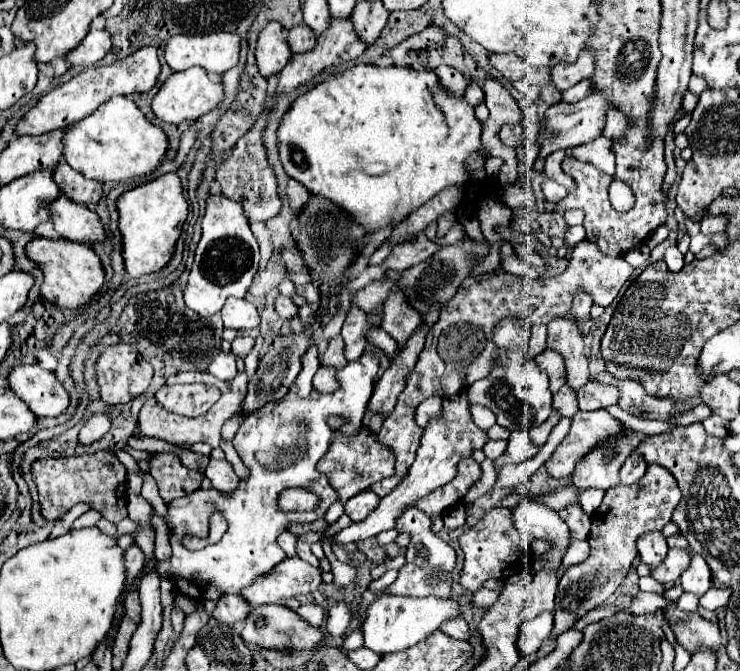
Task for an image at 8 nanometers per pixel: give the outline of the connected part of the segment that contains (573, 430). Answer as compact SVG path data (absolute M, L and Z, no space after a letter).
M577 410L571 420L569 434L545 462L547 474L555 480L569 476L573 472L573 466L581 460L581 454L585 454L585 450L591 450L601 438L609 438L609 434L621 434L621 430L625 430L625 426L613 416L609 416L607 410Z

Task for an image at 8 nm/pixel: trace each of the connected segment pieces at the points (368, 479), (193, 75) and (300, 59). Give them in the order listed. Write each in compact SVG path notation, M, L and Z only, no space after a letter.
M331 416L329 418L329 426L333 428L333 440L331 446L327 450L327 454L319 460L319 470L329 478L331 486L339 492L339 500L345 504L351 496L359 494L361 490L367 490L371 484L389 478L395 474L395 456L393 450L389 450L389 446L381 444L377 440L377 436L367 430L365 426L361 430L357 430L357 434L353 436L345 436L339 432L343 418Z
M187 68L183 72L173 72L167 82L159 88L159 92L151 100L151 110L157 120L169 124L181 124L185 120L197 120L205 112L213 110L223 100L223 86L209 78L201 68Z
M351 16L349 18L333 18L333 22L329 22L329 28L317 38L317 44L313 50L309 52L303 52L303 54L293 54L289 58L289 64L281 70L279 74L279 86L277 86L277 92L291 92L295 86L301 86L303 82L309 82L315 74L319 74L323 68L327 66L337 66L345 60L353 60L357 58L359 54L365 52L367 44L357 36L357 32L353 30L353 22L351 22Z

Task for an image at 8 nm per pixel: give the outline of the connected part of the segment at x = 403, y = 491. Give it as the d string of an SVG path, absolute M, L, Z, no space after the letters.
M461 392L461 394L455 394L455 396L445 396L443 398L443 412L441 412L441 416L431 418L427 422L427 426L423 428L421 446L417 450L417 458L415 458L413 466L409 468L409 474L405 476L405 482L401 482L401 486L397 486L397 490L393 490L393 494L381 498L377 510L373 510L373 514L369 514L369 518L365 518L365 522L351 524L351 526L343 528L335 536L335 542L345 546L345 544L353 544L357 540L365 540L365 538L377 536L383 530L395 528L397 514L401 514L401 510L405 510L405 506L415 504L419 498L423 498L431 490L441 488L443 484L453 480L455 474L457 474L457 464L463 458L469 458L473 450L481 450L487 444L487 440L489 440L487 432L481 430L471 418L467 394Z

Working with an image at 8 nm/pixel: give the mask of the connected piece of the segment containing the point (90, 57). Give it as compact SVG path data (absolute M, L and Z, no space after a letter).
M91 28L89 34L81 40L81 44L75 46L73 50L69 50L69 54L65 54L65 60L71 66L89 68L89 66L97 64L109 50L111 50L111 36L109 36L109 32Z

